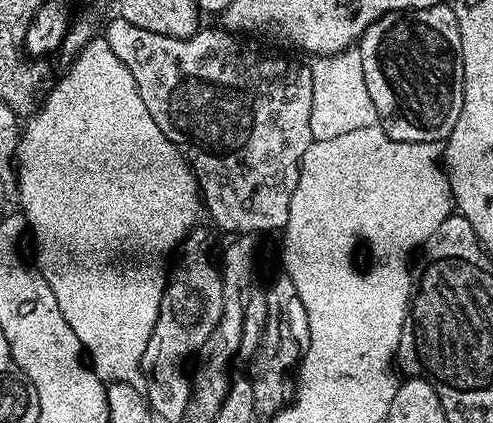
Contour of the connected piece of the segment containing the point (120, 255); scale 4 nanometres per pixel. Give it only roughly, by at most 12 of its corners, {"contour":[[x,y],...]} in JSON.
{"contour":[[103,35],[23,125],[18,172],[98,200],[44,277],[128,382],[202,216],[180,149]]}

